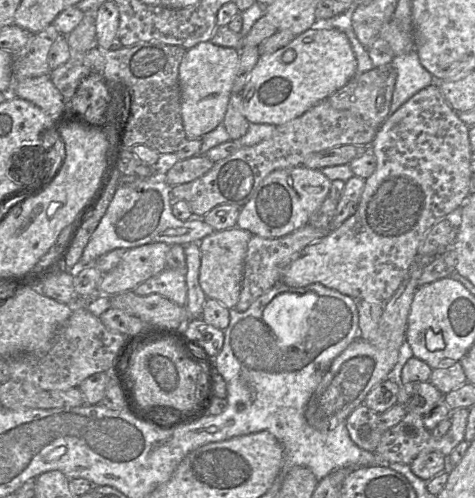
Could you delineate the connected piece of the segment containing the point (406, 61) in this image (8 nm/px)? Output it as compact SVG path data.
M416 50L394 56L391 65L397 74L390 106L390 114L393 114L413 95L430 86L436 80L422 66Z

